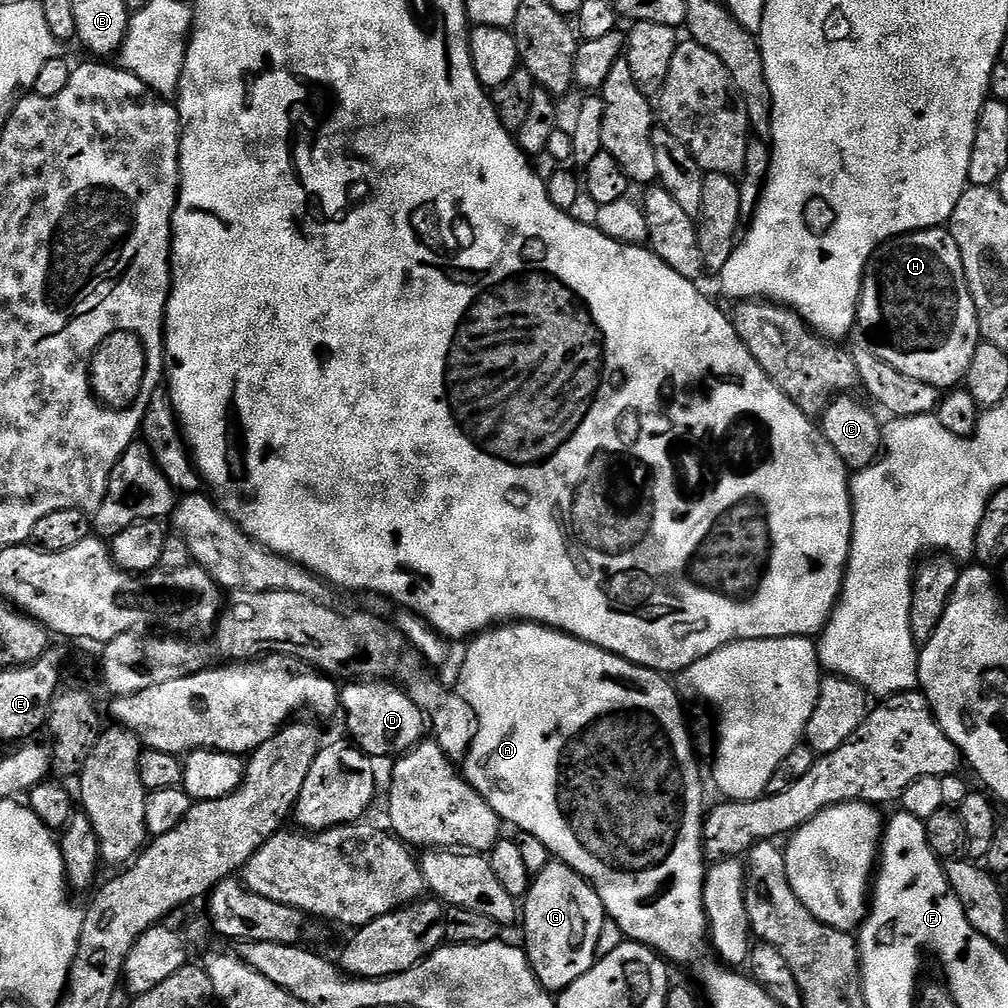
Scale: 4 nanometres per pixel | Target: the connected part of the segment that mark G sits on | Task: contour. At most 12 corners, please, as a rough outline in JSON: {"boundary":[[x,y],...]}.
{"boundary":[[549,862],[522,900],[522,947],[547,992],[596,965],[602,898]]}

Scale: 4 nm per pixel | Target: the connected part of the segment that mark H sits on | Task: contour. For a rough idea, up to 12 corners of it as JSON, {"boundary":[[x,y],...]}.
{"boundary":[[944,226],[881,244],[859,331],[894,370],[941,390],[982,337]]}

